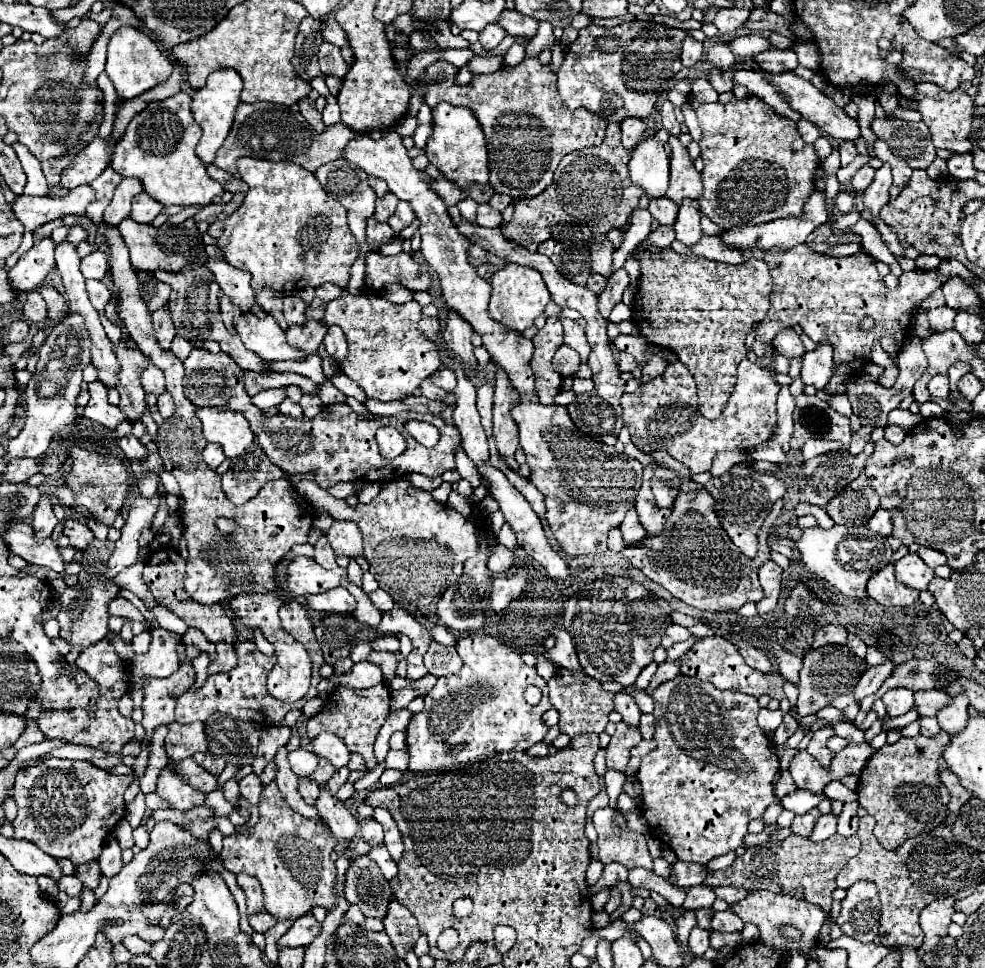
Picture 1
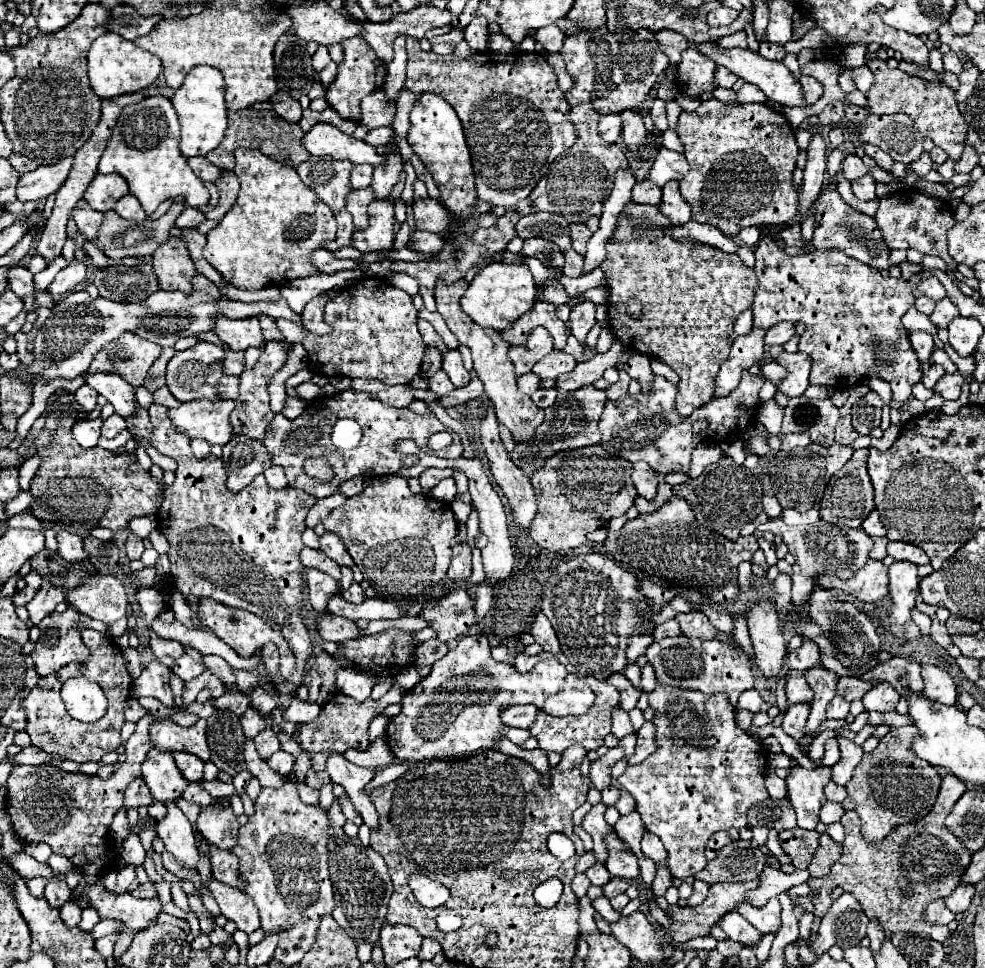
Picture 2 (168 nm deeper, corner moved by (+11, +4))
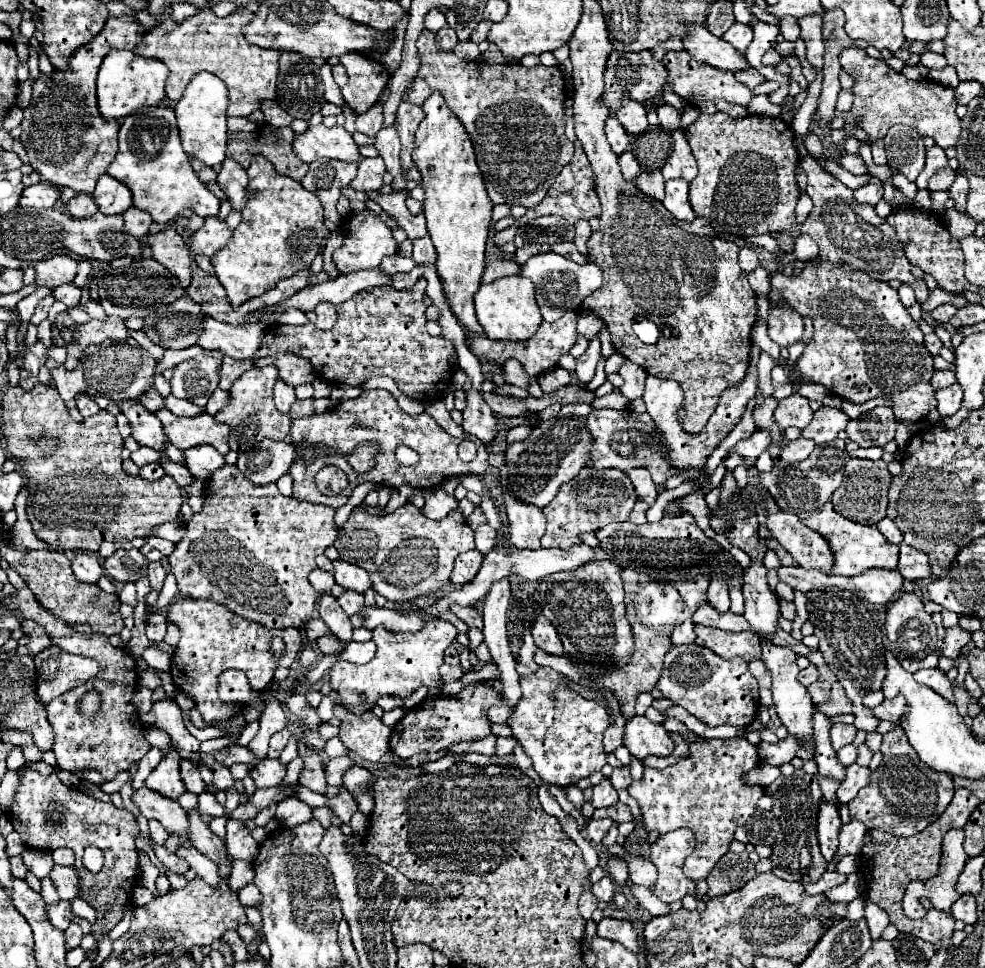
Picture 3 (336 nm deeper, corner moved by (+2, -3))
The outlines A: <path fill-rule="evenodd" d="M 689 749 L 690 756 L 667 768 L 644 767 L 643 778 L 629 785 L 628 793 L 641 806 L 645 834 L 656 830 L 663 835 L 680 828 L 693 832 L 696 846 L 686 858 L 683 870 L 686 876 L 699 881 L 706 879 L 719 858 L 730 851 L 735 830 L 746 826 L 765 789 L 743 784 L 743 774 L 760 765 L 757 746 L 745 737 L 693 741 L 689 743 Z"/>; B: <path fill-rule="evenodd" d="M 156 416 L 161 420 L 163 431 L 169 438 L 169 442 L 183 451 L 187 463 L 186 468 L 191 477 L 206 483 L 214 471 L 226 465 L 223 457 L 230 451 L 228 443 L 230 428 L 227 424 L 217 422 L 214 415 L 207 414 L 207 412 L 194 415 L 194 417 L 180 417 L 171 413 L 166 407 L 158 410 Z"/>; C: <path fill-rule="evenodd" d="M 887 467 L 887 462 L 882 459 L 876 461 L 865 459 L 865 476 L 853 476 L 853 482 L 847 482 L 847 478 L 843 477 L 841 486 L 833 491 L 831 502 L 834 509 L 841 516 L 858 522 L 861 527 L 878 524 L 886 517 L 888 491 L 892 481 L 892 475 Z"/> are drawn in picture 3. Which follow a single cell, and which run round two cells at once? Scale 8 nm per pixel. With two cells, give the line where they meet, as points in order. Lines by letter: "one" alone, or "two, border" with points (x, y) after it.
A: one
B: two, border (183, 451), (193, 445), (207, 444), (223, 456)
C: one

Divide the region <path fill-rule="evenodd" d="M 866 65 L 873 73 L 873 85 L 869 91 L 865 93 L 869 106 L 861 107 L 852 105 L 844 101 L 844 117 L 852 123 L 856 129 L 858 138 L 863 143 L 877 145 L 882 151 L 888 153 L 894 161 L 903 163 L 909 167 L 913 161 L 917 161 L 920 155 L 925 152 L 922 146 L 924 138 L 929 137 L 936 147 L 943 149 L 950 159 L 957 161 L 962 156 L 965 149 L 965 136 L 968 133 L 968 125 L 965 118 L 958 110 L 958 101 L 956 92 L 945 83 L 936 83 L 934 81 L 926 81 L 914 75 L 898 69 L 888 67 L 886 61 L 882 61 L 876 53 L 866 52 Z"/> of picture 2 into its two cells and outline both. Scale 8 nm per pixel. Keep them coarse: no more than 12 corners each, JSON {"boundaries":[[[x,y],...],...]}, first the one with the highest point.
{"boundaries":[[[866,52],[871,114],[904,113],[950,159],[968,125],[956,92]],[[844,101],[863,143],[909,167],[924,138],[904,113],[876,115]]]}

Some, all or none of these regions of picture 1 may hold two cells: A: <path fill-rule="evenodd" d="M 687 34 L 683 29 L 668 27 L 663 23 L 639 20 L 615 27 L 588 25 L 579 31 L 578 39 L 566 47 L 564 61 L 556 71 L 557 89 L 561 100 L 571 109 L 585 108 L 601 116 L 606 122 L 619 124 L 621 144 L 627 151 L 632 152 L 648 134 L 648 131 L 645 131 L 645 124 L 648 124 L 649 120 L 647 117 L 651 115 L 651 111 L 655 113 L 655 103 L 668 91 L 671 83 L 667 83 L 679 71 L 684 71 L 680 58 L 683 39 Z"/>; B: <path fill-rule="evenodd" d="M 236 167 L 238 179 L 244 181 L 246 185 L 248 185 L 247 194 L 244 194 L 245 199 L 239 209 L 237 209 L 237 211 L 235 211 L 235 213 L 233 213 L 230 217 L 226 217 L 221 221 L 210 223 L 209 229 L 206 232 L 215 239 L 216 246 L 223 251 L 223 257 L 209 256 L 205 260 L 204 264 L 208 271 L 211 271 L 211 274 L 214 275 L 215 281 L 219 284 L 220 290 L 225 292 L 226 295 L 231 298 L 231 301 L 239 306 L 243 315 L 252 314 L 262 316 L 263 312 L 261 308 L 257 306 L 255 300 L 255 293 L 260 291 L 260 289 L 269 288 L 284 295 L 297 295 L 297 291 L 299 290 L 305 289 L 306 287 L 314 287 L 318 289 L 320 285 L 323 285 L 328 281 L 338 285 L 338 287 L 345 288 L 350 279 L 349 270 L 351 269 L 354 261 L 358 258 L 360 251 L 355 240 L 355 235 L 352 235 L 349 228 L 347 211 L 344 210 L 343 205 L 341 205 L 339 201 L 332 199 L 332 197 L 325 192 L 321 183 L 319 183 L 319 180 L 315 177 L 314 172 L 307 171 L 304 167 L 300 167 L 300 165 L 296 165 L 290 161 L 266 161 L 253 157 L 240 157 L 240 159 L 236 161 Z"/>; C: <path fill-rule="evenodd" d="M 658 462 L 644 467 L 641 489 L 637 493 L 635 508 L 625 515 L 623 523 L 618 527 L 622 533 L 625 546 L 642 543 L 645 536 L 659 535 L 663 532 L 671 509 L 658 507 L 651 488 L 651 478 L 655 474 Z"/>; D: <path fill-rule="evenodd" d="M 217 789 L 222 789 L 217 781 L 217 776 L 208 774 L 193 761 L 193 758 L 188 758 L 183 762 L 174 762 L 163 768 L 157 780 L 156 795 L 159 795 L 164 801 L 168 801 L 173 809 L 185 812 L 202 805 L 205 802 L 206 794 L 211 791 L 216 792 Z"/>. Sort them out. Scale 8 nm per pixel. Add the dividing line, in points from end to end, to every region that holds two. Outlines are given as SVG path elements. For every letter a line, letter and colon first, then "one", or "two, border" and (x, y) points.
A: two, border (646, 121), (639, 117), (627, 116), (617, 123)
B: two, border (222, 257), (232, 266), (246, 270), (249, 273), (251, 276), (251, 288), (255, 292)
C: two, border (635, 508), (640, 523), (648, 533)
D: two, border (173, 763), (178, 772), (205, 794)

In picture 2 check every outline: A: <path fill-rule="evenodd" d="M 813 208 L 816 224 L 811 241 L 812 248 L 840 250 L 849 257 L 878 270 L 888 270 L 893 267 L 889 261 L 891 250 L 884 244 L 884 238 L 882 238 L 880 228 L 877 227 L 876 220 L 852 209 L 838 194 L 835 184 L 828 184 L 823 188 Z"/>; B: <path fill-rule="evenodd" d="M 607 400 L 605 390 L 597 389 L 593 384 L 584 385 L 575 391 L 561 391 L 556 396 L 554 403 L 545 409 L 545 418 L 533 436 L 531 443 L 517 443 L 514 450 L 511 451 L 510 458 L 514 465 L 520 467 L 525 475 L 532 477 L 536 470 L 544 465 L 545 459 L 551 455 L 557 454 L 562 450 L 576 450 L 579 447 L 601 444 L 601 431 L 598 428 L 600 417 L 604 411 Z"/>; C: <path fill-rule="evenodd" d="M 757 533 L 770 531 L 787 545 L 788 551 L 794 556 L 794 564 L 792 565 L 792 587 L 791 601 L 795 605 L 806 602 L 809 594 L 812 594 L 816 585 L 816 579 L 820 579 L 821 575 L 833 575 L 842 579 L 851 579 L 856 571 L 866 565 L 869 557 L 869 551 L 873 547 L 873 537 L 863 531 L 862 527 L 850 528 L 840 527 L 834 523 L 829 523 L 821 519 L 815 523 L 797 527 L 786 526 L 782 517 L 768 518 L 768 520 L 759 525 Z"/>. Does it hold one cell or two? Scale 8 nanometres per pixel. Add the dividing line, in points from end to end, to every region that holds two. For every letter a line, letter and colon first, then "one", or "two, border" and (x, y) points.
A: one
B: one
C: one

